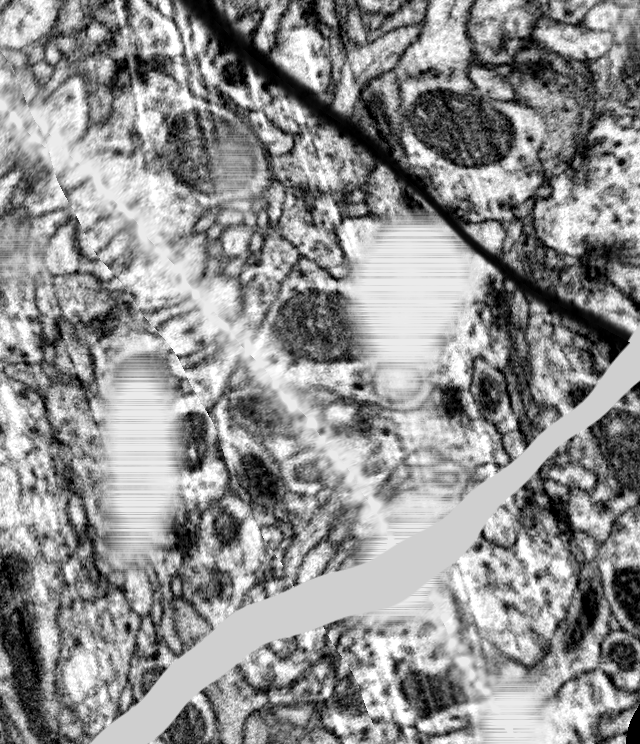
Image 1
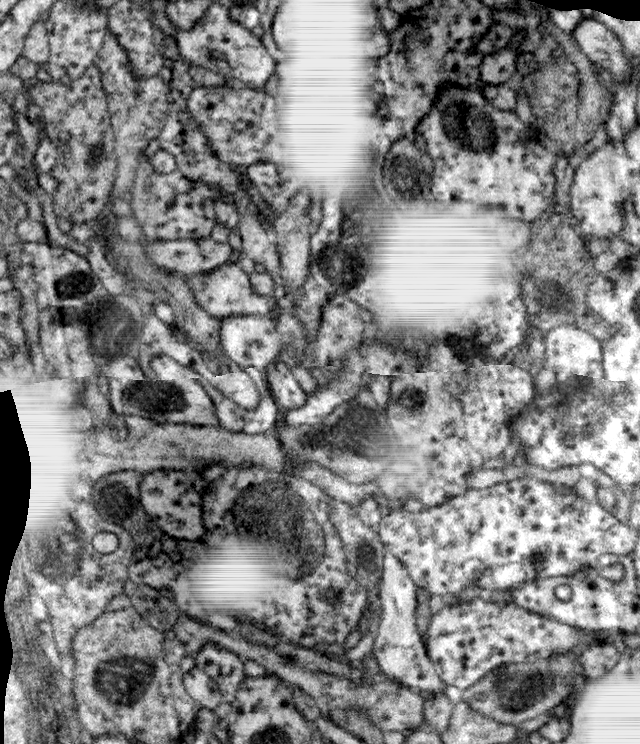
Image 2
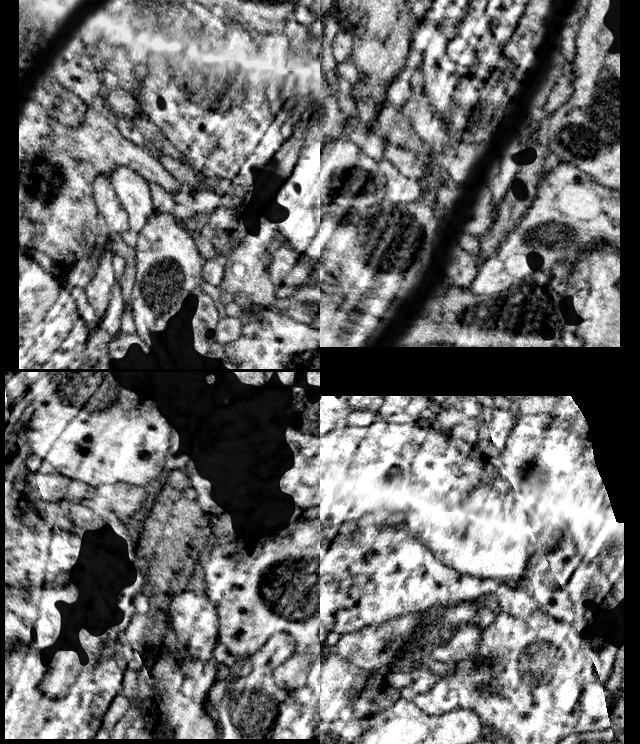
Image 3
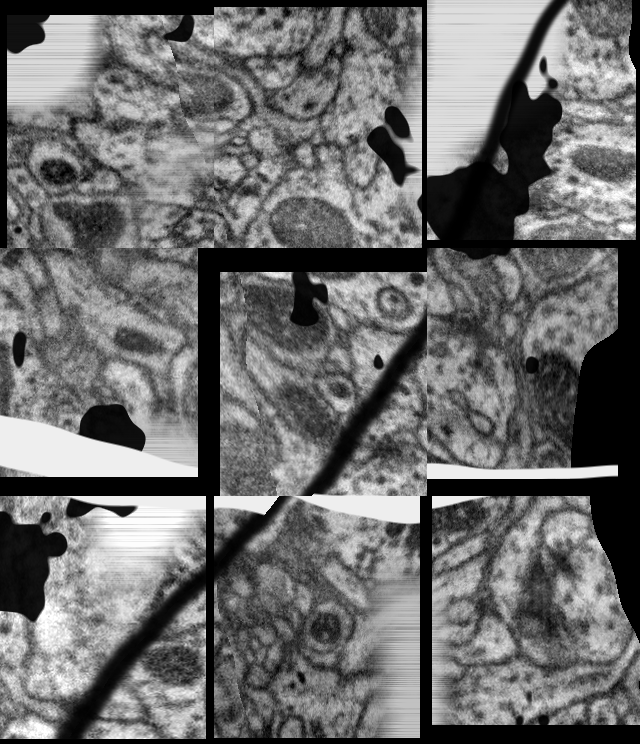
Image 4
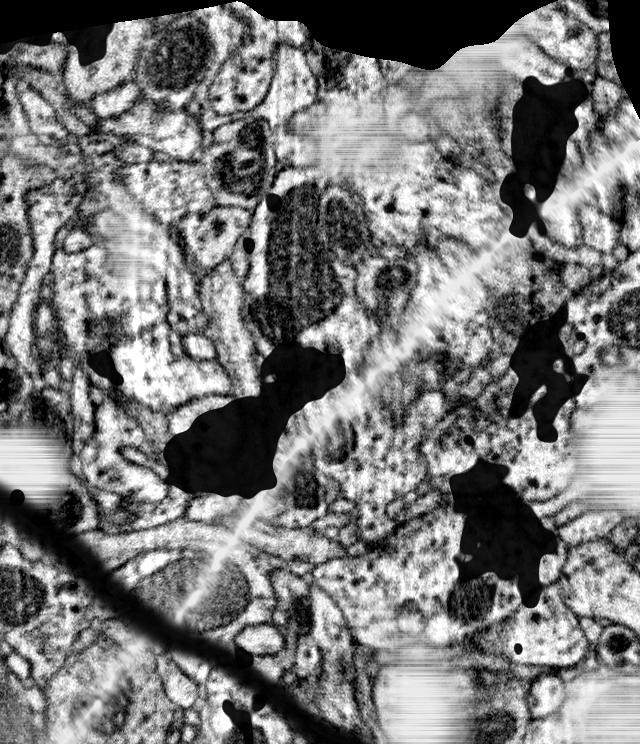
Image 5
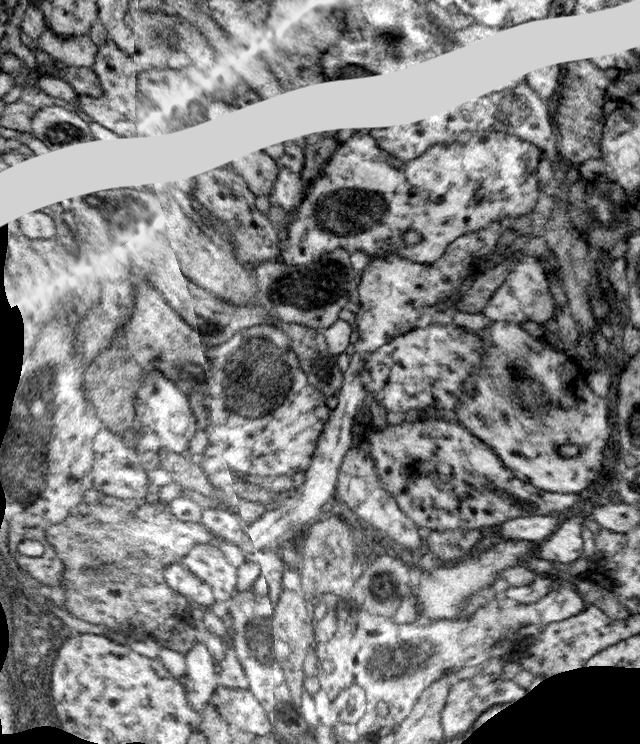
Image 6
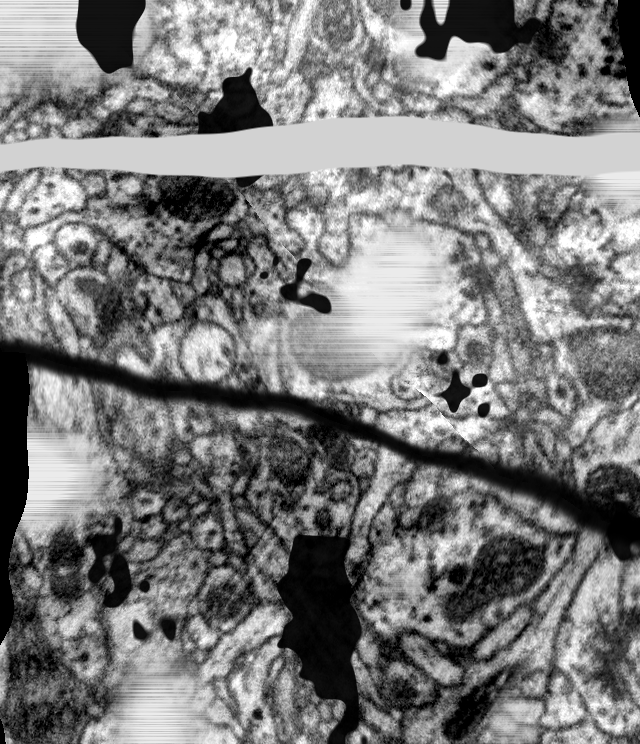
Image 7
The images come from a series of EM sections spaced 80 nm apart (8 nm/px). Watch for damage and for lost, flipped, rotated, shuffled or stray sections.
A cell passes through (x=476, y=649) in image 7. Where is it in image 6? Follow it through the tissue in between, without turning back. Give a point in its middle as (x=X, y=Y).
(x=533, y=529)

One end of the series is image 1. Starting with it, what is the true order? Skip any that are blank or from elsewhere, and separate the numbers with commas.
1, 7, 4, 6, 3, 2, 5

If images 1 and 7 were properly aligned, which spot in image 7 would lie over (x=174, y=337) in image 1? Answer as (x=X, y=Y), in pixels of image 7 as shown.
(x=196, y=359)

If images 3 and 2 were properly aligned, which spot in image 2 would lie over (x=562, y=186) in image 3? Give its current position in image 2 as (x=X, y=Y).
(x=334, y=312)

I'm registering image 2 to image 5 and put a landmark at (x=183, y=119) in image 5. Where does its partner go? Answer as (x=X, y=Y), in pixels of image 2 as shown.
(x=251, y=49)

